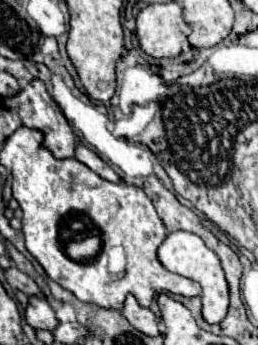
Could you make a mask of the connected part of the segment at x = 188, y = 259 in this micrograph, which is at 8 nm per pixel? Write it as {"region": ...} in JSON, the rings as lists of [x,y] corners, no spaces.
{"region":[[[172,231],[166,235],[164,243],[158,247],[160,263],[182,277],[188,277],[202,287],[202,317],[206,323],[220,323],[228,313],[228,283],[220,265],[220,259],[212,249],[204,245],[204,241],[188,231]]]}

